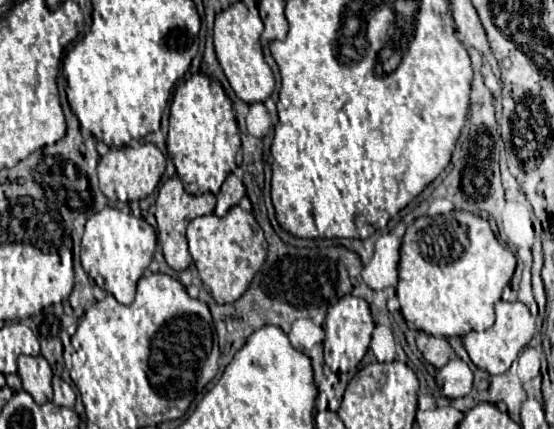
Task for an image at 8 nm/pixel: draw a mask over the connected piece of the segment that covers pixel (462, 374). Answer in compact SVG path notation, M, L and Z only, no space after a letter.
M452 357L448 361L448 365L444 365L438 371L436 381L438 381L444 397L450 397L450 399L466 397L472 389L472 371L468 369L468 365L462 359Z

